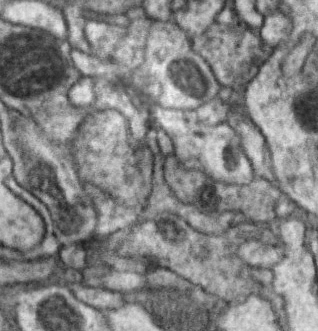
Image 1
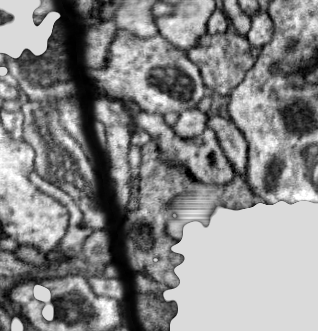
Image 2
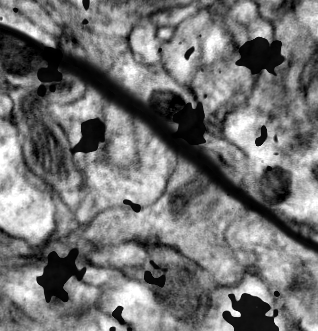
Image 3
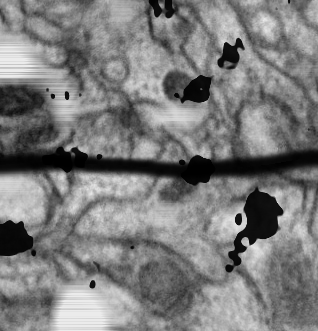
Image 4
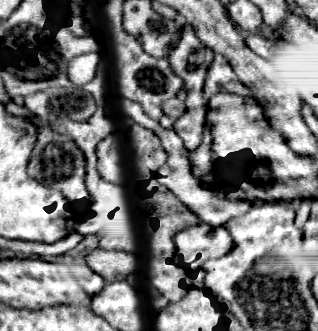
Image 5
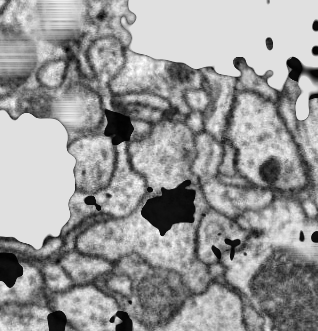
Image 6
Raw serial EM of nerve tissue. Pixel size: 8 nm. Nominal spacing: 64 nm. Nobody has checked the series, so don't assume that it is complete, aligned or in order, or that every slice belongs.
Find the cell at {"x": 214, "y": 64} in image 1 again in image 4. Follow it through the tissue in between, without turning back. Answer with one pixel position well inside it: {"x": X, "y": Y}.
{"x": 239, "y": 85}

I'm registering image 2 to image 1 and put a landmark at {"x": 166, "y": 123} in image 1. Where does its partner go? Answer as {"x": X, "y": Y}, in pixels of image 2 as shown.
{"x": 151, "y": 128}

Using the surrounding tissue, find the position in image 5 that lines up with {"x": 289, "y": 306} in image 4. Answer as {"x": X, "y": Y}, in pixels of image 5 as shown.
{"x": 268, "y": 317}

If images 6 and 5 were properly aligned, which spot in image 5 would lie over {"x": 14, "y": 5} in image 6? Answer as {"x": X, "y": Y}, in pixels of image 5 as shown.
{"x": 30, "y": 2}

